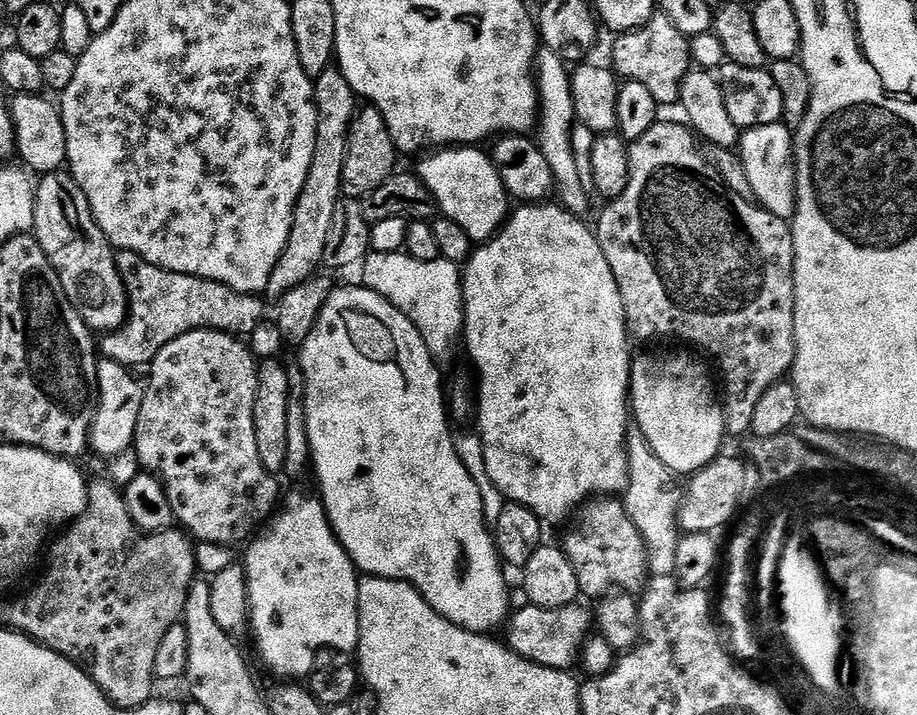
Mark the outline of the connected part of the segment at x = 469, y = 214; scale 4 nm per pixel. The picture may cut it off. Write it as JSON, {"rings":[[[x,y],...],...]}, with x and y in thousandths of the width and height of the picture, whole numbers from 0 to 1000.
{"rings":[[[495,204],[474,213],[456,238],[456,246],[473,274],[479,298],[508,322],[517,341],[531,340],[553,309],[556,273],[539,224],[519,204]]]}

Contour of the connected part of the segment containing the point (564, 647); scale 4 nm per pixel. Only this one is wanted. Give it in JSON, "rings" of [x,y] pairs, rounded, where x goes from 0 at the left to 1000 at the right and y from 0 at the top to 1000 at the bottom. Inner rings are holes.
{"rings":[[[631,843],[619,845],[616,850],[586,850],[575,848],[557,857],[553,869],[553,905],[557,906],[569,920],[595,934],[623,936],[634,916],[637,899],[643,890],[643,856],[632,850]],[[558,867],[558,869],[557,869]]]}

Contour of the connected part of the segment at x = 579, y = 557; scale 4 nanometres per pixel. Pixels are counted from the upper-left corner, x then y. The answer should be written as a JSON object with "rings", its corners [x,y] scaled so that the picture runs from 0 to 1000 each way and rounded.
{"rings":[[[656,697],[642,703],[635,715],[628,736],[613,757],[613,765],[622,780],[630,811],[634,832],[652,839],[659,831],[659,806],[667,806],[664,821],[673,822],[685,817],[684,829],[694,831],[694,817],[703,821],[698,806],[707,806],[709,775],[704,757],[691,733],[691,726],[672,697]]]}

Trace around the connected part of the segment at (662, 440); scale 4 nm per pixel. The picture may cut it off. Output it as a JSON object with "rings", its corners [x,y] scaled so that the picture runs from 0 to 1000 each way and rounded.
{"rings":[[[742,492],[738,498],[720,498],[716,503],[690,508],[687,571],[690,578],[702,576],[702,593],[707,600],[701,600],[700,608],[712,635],[734,663],[758,663],[786,636],[785,625],[790,621],[790,571],[781,555],[781,543],[772,527],[771,512],[758,503],[752,494]]]}

